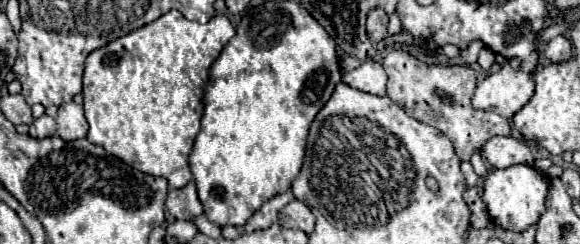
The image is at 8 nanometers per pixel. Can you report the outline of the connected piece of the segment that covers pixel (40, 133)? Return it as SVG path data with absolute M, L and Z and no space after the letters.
M46 114L30 124L30 136L32 138L42 140L42 138L50 138L54 134L56 134L56 122L54 122L54 118L50 118Z

